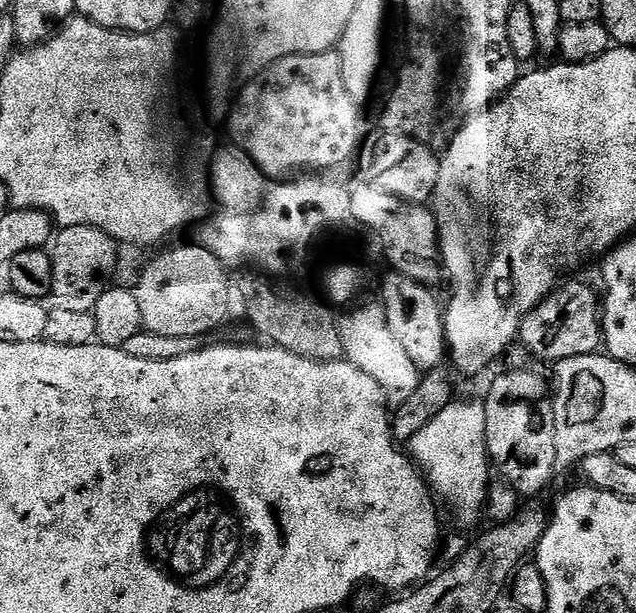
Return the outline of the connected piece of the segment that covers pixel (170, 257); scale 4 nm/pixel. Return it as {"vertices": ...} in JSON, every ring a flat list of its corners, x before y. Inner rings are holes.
{"vertices":[[198,242,160,253,136,283,143,329,168,338,205,337,205,332,220,327,230,312,230,276,216,256]]}

